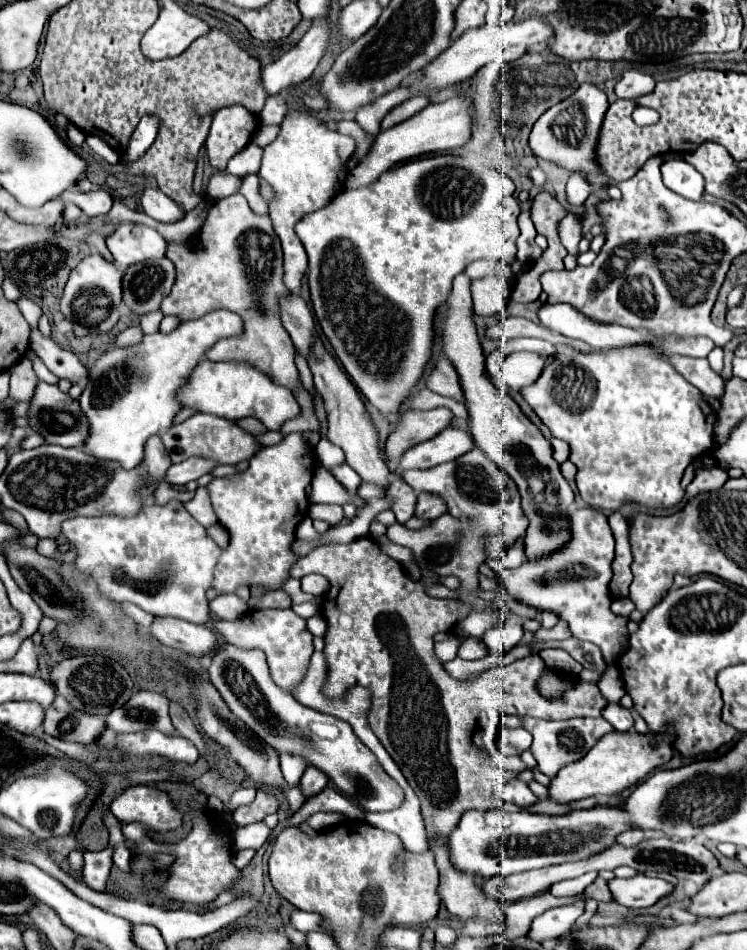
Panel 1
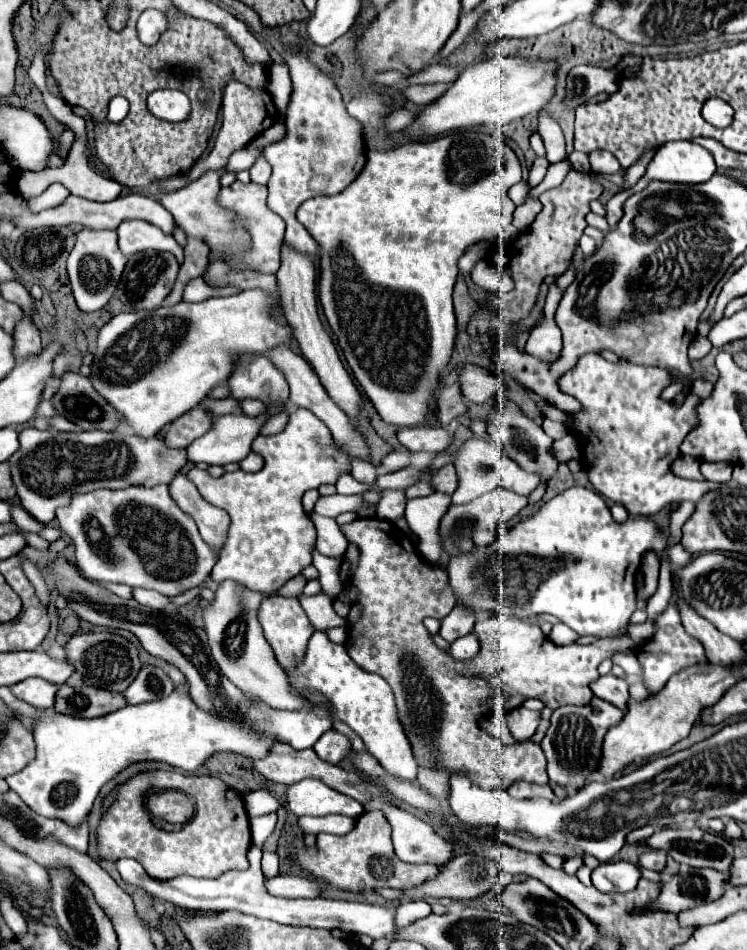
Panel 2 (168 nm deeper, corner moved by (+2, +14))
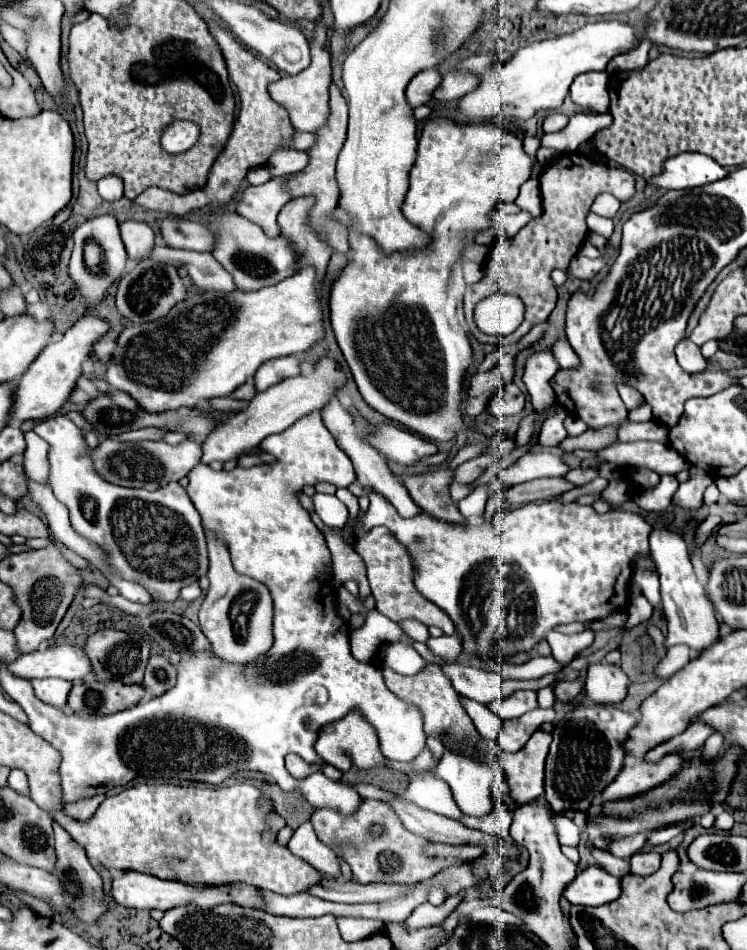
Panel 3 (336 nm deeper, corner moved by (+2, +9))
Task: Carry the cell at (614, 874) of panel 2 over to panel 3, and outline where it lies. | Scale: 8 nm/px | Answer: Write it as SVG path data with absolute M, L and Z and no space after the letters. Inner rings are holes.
M590 866L564 888L562 896L574 906L602 906L620 896L620 878L598 866Z

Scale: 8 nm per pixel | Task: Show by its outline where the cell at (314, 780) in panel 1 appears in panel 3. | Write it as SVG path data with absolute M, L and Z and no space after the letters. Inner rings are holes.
M352 710L338 722L330 722L320 730L320 736L316 740L316 752L334 768L348 772L352 766L360 770L368 770L374 766L386 766L386 758L382 758L382 752L378 750L378 734L374 734L374 728L358 710Z

